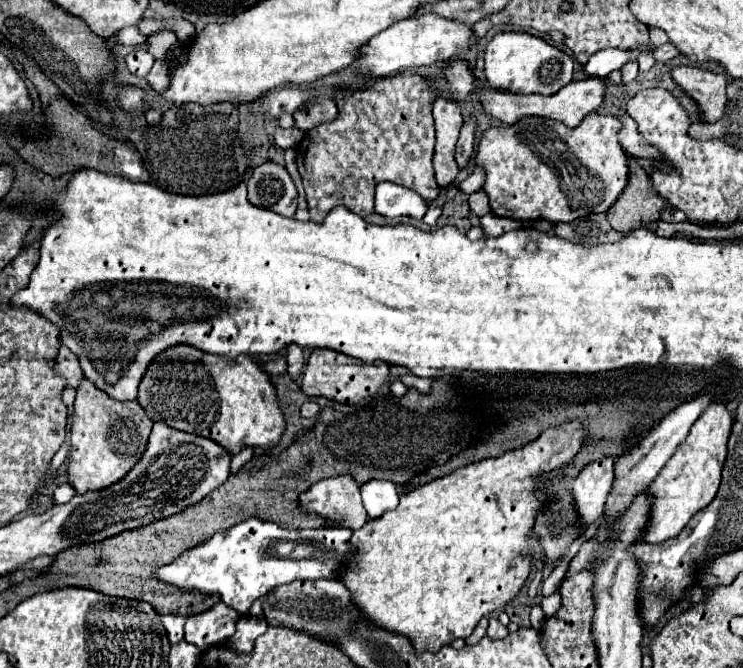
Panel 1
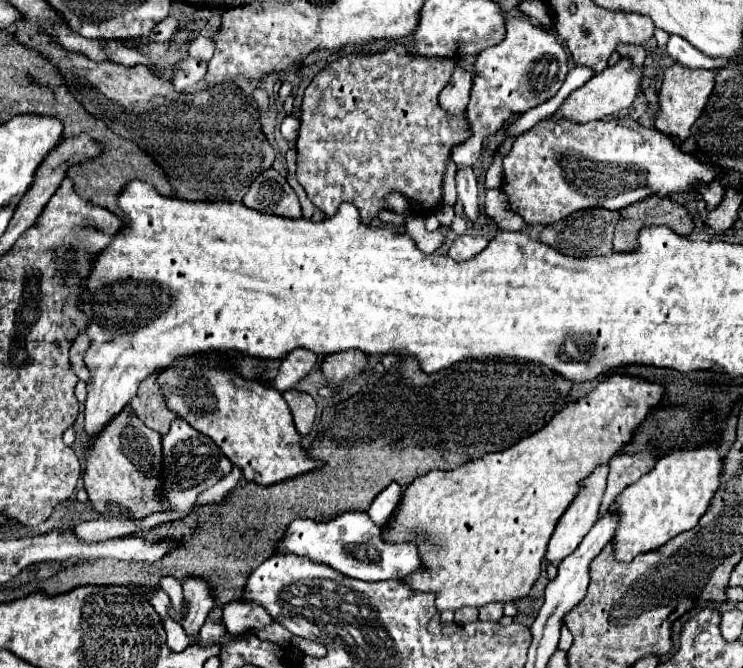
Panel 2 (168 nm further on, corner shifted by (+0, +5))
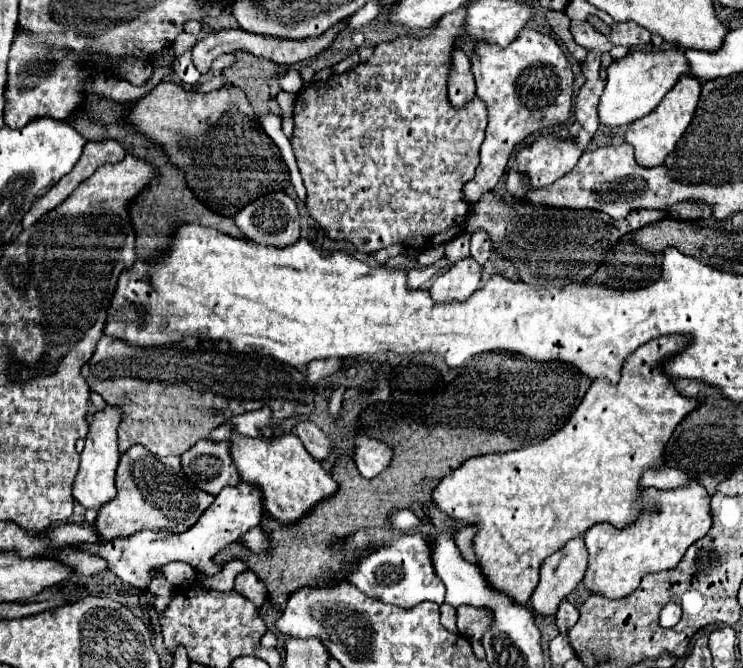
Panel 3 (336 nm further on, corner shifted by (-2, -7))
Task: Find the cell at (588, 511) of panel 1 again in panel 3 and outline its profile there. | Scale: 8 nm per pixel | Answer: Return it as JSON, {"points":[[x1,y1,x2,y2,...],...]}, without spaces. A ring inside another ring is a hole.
{"points":[[582,536,568,540,568,544,548,556,540,568,540,582,530,598,534,612,556,614,558,604,582,582,586,560,586,544]]}

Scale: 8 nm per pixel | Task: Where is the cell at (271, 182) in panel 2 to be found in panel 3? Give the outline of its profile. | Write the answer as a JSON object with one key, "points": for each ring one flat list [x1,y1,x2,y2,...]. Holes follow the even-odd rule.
{"points":[[270,192,254,202,250,202,246,208,242,208,236,216,234,216,236,226,240,228,240,232,250,238,256,240,260,244,270,244,270,246,288,246,294,244,300,238,300,216,298,216,298,208,296,202,286,194,286,192]]}

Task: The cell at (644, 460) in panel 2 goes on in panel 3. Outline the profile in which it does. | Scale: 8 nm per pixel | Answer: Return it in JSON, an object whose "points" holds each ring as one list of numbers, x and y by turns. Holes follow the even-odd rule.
{"points":[[662,466,662,468,646,468,640,478,640,484,656,486,656,488,676,488,676,486,682,486,688,478,690,476,684,474,682,470]]}

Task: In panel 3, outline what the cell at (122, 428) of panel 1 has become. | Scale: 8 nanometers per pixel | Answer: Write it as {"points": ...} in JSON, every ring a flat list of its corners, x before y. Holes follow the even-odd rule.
{"points":[[134,444,130,450,126,450,120,456,118,470,116,470,116,490,118,490,116,498,112,498,110,502,106,502,98,508,96,530,100,532,100,536,104,540,112,540,118,536,126,538,140,530,166,530,172,534,186,532,186,528,190,528,190,524,194,524,194,520,198,520,198,516,206,510,206,506,210,506,214,502,214,496,210,496,206,492,198,492,196,488,186,488,186,478,182,476,178,456,160,458,160,456,150,454,142,444]]}

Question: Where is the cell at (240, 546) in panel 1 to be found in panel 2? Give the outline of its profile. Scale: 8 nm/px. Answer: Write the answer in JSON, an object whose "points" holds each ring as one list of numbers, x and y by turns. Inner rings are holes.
{"points":[[344,512,330,522,294,520,286,536,280,540,280,554,296,554,326,564,344,576,380,582,380,580,404,580,416,570,424,568,416,544,410,542,386,542,384,530,372,522,368,512]]}

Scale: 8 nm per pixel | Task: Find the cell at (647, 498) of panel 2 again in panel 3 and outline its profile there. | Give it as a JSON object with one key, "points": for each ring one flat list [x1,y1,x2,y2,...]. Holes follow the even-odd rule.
{"points":[[690,478,688,482,690,484,674,490,644,488,640,492,644,508,630,526,616,528,610,524,594,524,586,530,584,542,588,548,588,570,584,584,590,592,606,598,628,596,638,588,644,574,676,568,688,546,710,530,710,494,696,478]]}

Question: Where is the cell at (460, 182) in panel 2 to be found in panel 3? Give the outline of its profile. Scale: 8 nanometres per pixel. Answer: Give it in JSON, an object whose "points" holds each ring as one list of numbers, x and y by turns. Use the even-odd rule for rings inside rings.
{"points":[[478,228,478,230,472,234,472,240,470,240,470,254,472,254,472,258,474,258,480,266,484,266,484,262,488,260,490,248,492,248,490,236,488,236,482,228]]}

